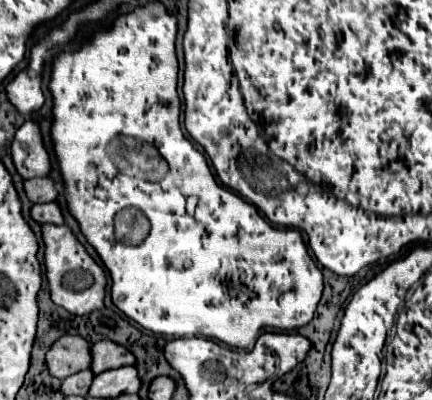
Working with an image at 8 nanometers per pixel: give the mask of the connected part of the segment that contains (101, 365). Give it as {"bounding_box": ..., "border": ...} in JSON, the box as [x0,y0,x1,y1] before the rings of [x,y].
{"bounding_box":[90,340,136,374],"border":[[[102,340],[102,342],[96,342],[92,346],[92,366],[90,366],[90,370],[94,374],[106,372],[110,368],[128,366],[128,364],[134,364],[134,362],[136,362],[136,356],[126,346],[122,346],[118,342]]]}

